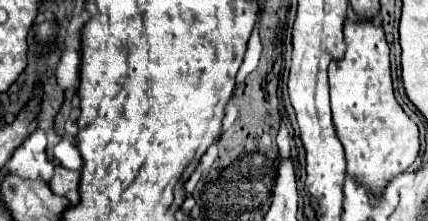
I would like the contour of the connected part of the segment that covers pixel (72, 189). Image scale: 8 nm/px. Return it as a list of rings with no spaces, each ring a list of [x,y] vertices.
[[[56,166],[52,180],[48,182],[50,190],[58,196],[64,196],[70,200],[70,204],[78,204],[78,182],[80,182],[80,172],[78,170],[68,170],[64,166]]]

